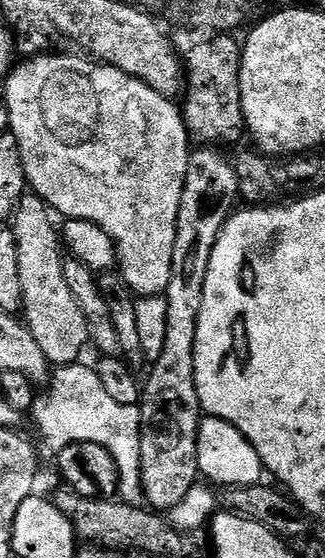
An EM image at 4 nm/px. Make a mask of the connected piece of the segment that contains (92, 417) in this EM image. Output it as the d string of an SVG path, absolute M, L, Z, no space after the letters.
M84 363L67 364L58 367L48 381L49 392L38 395L31 416L37 419L37 428L52 450L60 450L68 444L95 442L103 446L115 458L119 470L120 499L127 504L140 505L143 500L141 490L141 410L136 404L123 406L103 390L96 371L84 368Z

